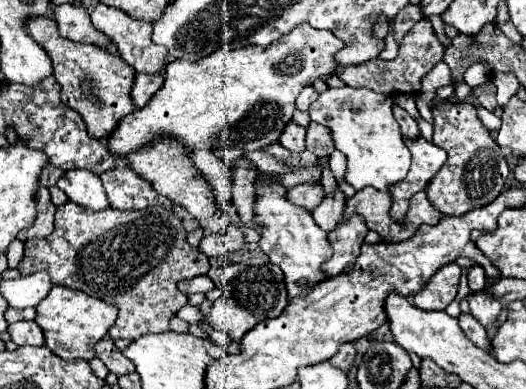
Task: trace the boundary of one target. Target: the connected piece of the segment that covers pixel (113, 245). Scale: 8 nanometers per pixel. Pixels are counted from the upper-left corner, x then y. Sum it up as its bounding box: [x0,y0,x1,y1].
[17,200,209,340]

